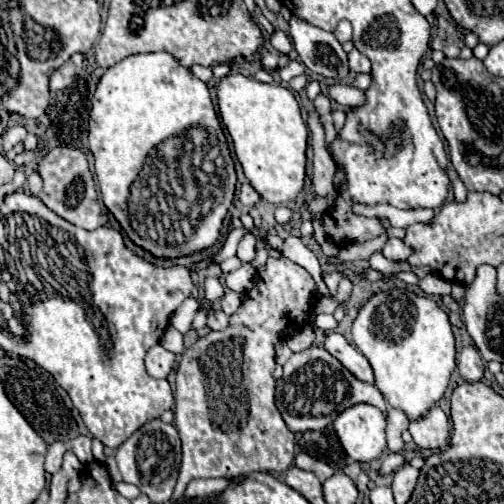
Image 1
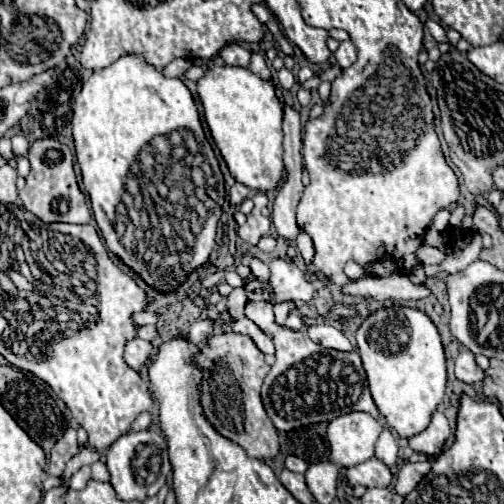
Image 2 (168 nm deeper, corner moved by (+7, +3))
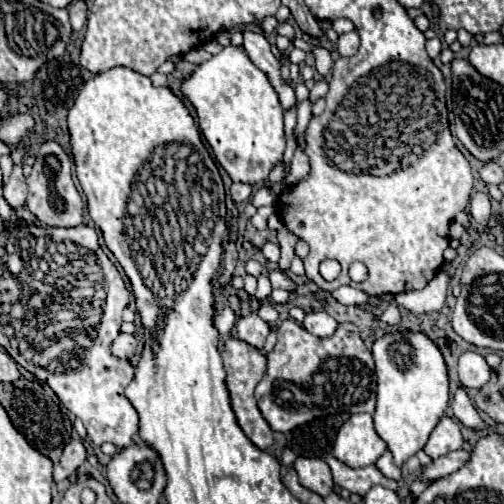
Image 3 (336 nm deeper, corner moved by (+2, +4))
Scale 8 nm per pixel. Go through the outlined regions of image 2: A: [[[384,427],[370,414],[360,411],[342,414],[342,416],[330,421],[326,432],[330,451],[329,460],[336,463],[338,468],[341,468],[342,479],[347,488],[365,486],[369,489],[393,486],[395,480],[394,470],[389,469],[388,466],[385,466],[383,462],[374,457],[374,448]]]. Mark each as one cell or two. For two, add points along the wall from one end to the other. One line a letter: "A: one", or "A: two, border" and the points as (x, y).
A: two, border (373, 457), (357, 463), (342, 470)

